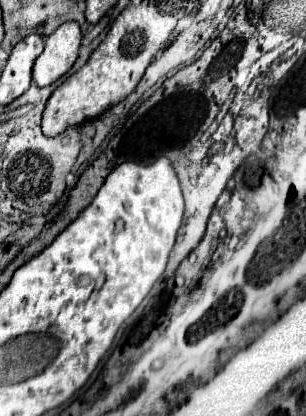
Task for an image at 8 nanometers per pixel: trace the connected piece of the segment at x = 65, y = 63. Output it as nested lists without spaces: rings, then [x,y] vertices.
[[[64,22],[50,36],[46,36],[46,48],[32,68],[36,86],[50,86],[72,68],[78,58],[80,40],[82,34],[76,22]]]

